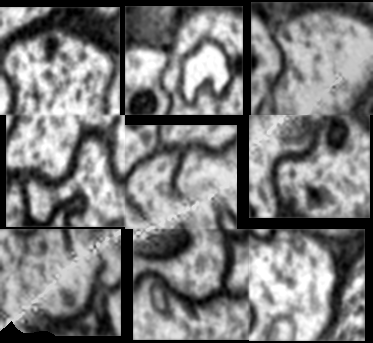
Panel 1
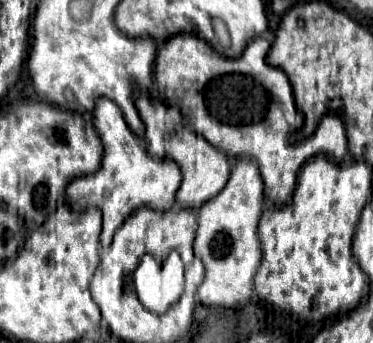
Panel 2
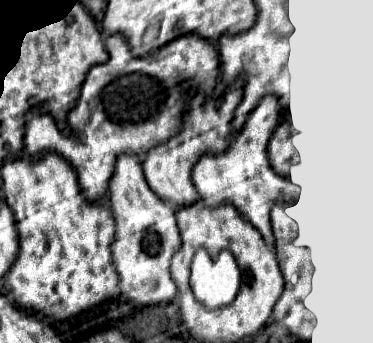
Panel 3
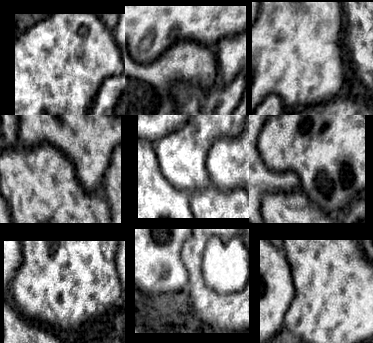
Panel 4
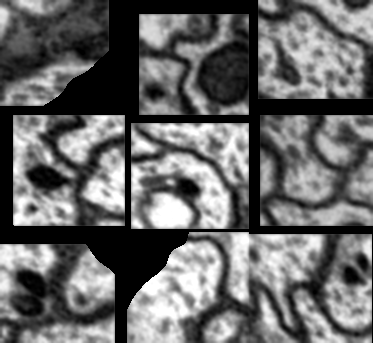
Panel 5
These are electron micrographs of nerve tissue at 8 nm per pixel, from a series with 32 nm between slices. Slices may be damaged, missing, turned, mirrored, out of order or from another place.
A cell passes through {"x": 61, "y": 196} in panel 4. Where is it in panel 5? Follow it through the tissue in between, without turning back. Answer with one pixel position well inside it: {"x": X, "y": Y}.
{"x": 318, "y": 79}

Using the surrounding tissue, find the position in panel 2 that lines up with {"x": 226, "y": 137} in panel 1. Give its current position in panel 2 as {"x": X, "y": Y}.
{"x": 131, "y": 225}

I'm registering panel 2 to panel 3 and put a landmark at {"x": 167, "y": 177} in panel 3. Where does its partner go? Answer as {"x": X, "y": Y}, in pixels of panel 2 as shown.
{"x": 205, "y": 177}

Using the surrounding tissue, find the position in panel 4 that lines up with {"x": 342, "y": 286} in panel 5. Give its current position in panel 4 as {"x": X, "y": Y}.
{"x": 293, "y": 123}

